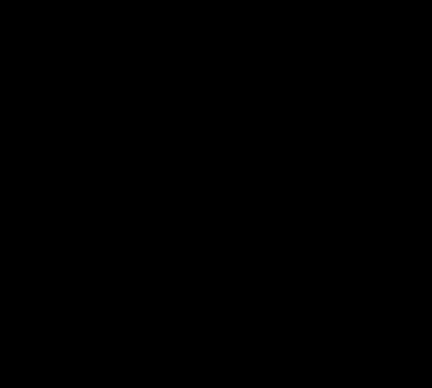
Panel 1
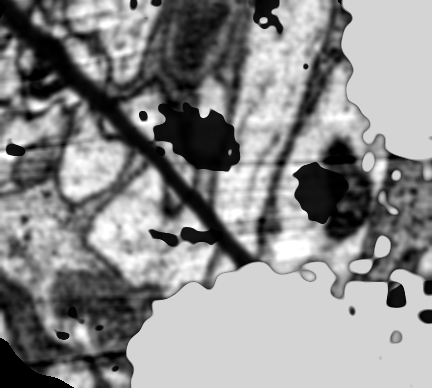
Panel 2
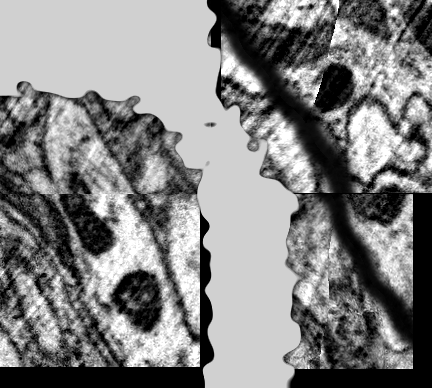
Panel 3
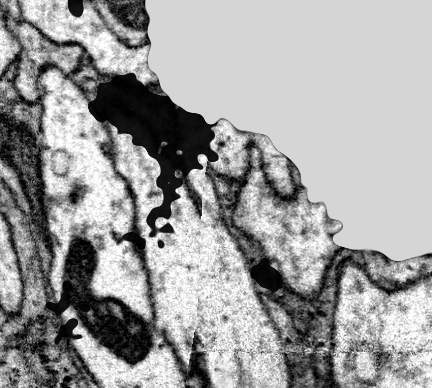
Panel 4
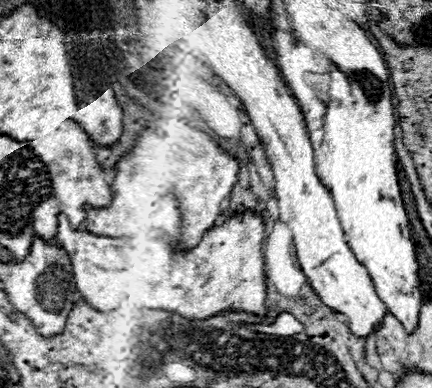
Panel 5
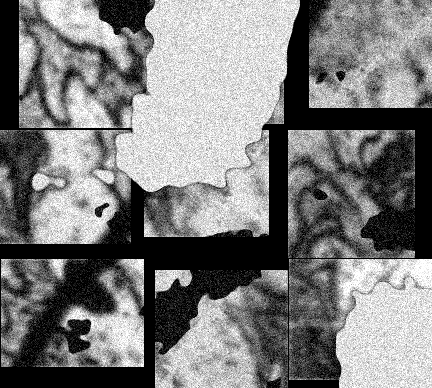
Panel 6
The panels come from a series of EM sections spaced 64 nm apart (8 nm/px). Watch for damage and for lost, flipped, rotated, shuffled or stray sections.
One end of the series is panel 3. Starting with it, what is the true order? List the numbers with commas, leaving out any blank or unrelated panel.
3, 4, 6, 2, 5

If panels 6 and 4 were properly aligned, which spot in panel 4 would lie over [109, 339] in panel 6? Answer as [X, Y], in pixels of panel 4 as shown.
[137, 384]

